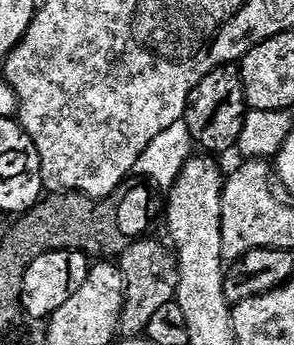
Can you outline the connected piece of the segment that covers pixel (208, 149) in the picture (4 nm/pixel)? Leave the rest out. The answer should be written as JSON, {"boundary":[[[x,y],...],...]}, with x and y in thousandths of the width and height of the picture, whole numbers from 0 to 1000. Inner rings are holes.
{"boundary":[[[759,194],[701,212],[694,229],[680,229],[680,241],[633,290],[626,348],[650,386],[656,417],[704,446],[745,449],[741,443],[769,443],[806,423],[816,368],[830,368],[840,325],[820,209],[796,194]]]}

